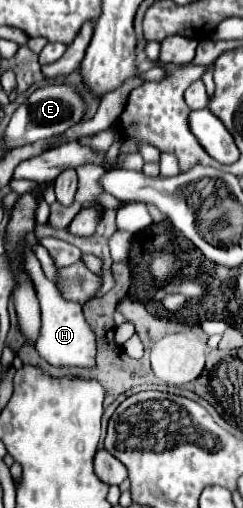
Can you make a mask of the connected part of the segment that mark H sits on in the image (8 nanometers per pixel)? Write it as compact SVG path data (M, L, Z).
M29 233L25 241L27 241L27 265L25 267L31 275L35 291L37 291L37 299L39 299L39 305L41 305L41 323L43 323L41 335L35 343L37 353L53 367L71 365L71 367L81 367L81 369L93 369L95 367L95 349L97 349L95 347L95 335L83 319L81 305L73 303L73 301L65 301L61 297L61 293L57 291L57 287L49 279L45 279L41 265L33 259L33 251L31 251L31 245L37 243L35 235Z

